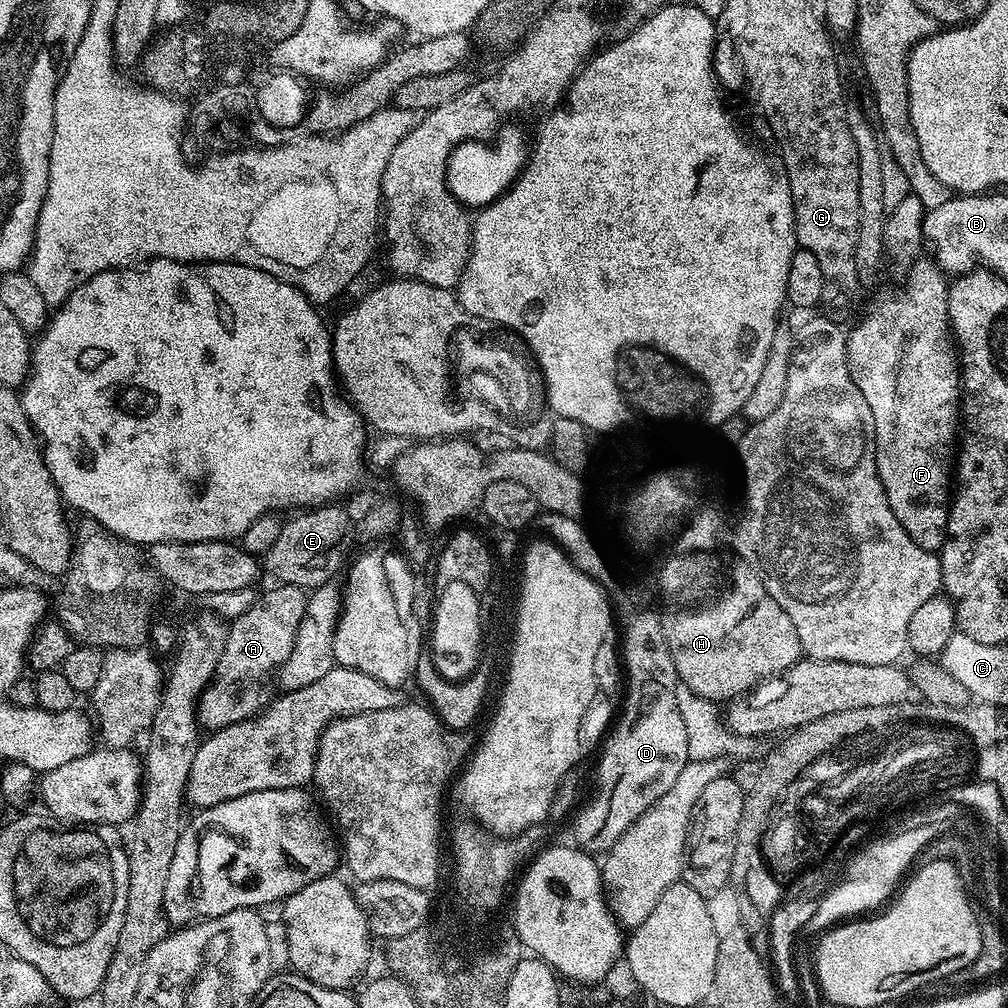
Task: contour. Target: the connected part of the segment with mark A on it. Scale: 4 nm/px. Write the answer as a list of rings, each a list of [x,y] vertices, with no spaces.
[[[280,591],[284,592],[268,592],[265,596],[263,593],[256,601],[250,619],[237,623],[229,631],[228,641],[224,643],[224,653],[216,667],[216,675],[200,695],[198,720],[205,729],[224,728],[247,720],[256,716],[263,707],[264,692],[260,686],[262,679],[270,670],[275,671],[283,664],[292,652],[296,632],[308,605],[307,591]]]

